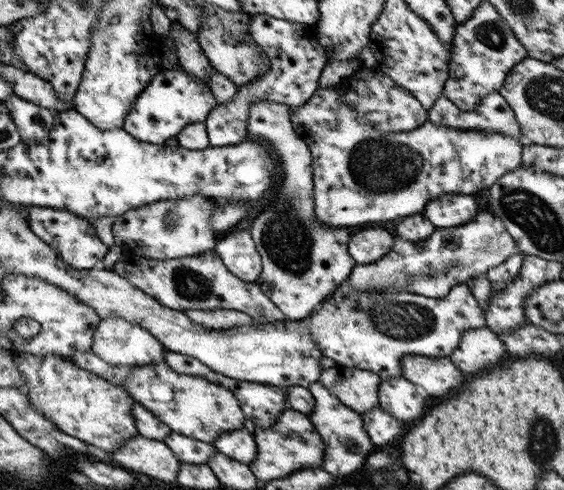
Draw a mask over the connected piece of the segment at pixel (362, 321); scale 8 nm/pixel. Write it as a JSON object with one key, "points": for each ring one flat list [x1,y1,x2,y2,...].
{"points":[[343,280,319,305,301,320,308,326,310,338,323,357,346,368,369,370,381,380,401,376,400,359,408,355,448,356,458,346,465,330,485,326,484,314,464,283,455,284,445,297,430,298,414,293,350,292]]}

